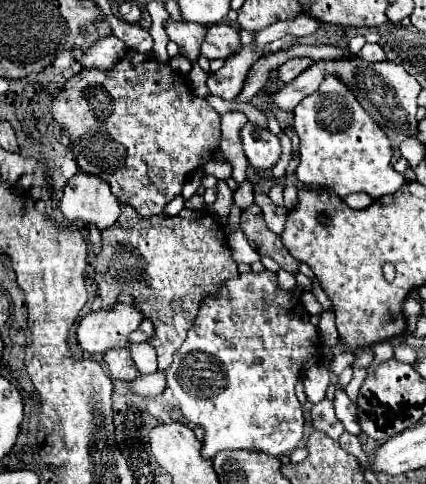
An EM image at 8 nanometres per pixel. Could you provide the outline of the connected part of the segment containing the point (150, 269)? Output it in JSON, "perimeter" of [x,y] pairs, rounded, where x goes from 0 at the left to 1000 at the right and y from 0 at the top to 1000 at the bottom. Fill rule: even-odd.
{"perimeter":[[[286,426],[286,442],[277,459],[258,475],[244,475],[239,517],[225,533],[230,545],[221,558],[221,583],[230,595],[230,612],[239,616],[235,636],[263,640],[282,607],[300,607],[305,616],[315,616],[315,632],[333,640],[338,657],[357,661],[366,682],[362,694],[347,702],[347,711],[362,715],[371,731],[371,769],[390,769],[399,760],[408,727],[437,702],[437,686],[455,669],[474,616],[484,616],[484,607],[502,607],[502,599],[512,599],[521,583],[559,570],[559,545],[540,529],[526,475],[516,475],[512,459],[502,459],[493,442],[441,434],[441,430],[427,430],[427,438],[413,446],[329,450],[324,442],[315,442],[315,430]]]}

